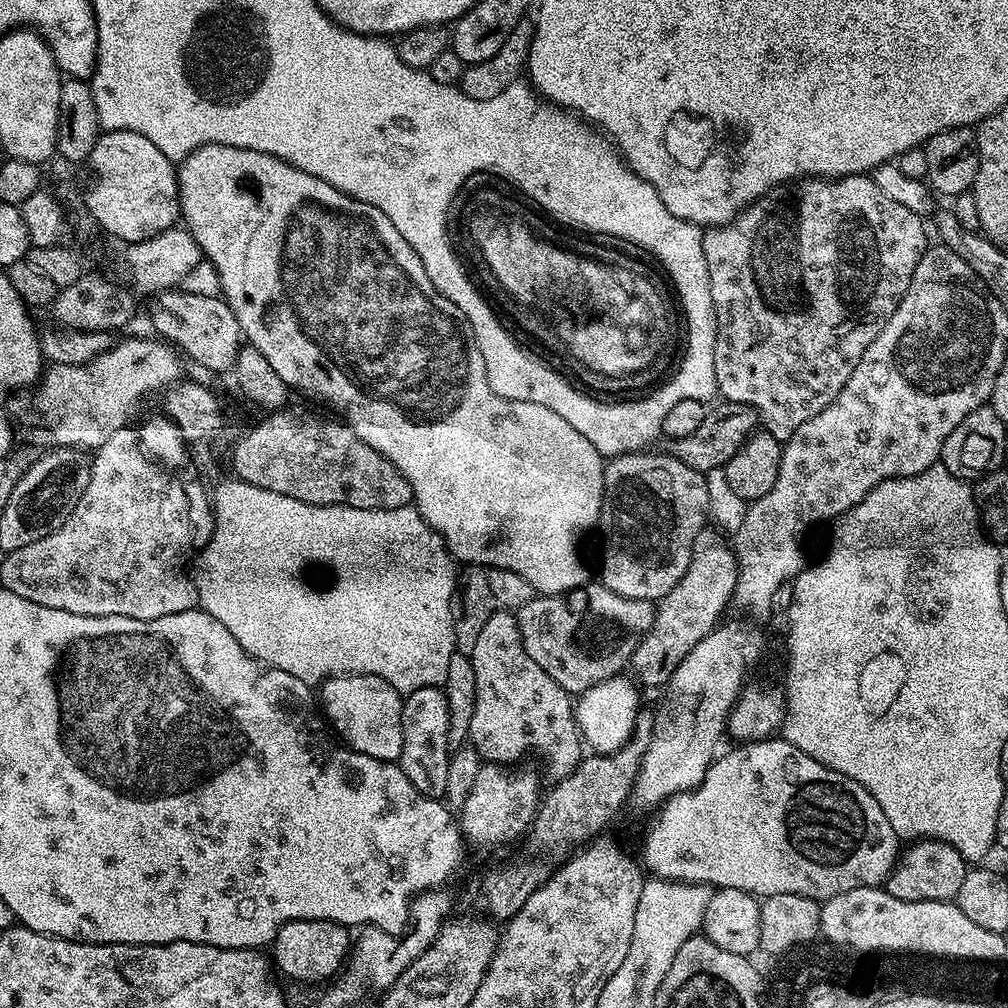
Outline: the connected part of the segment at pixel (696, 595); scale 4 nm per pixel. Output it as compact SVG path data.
M712 526L702 529L698 538L694 538L694 550L690 566L686 566L686 574L682 574L682 578L678 578L678 586L674 586L674 590L656 604L654 626L638 650L634 650L630 661L631 671L636 671L635 679L641 685L644 683L648 688L657 689L667 685L682 658L686 658L686 654L690 654L690 650L694 650L694 646L712 632L721 621L724 607L733 601L732 594L740 571L733 545L729 541L727 544L723 535L723 531Z

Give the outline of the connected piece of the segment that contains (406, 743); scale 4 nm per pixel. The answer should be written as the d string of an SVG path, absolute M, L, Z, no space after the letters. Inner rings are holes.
M443 687L419 688L403 697L402 754L398 761L402 774L410 778L414 790L440 800L448 788L448 731L450 710L446 706Z

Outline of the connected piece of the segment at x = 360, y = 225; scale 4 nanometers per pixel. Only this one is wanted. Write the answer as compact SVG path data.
M203 144L201 148L194 149L185 160L179 161L176 181L180 184L180 220L183 227L193 236L194 242L201 248L203 259L209 260L216 268L220 279L220 296L230 306L230 310L234 310L234 318L238 318L238 326L243 339L252 344L254 350L258 350L258 354L262 354L266 358L266 362L270 362L270 367L278 373L278 378L282 378L282 382L286 382L286 386L293 393L301 392L302 395L309 396L310 399L317 400L318 403L325 404L328 408L333 408L337 412L333 413L349 428L352 428L354 434L358 434L358 438L362 438L362 442L366 442L366 446L370 446L378 454L382 454L382 458L389 460L404 475L406 482L410 484L414 506L420 511L422 518L429 527L439 534L444 542L444 547L452 555L453 560L464 566L479 566L485 570L501 568L502 570L513 571L514 574L521 575L526 582L530 582L530 586L540 594L567 594L573 588L582 588L589 583L588 568L584 565L583 558L580 557L580 539L583 538L587 528L595 529L600 519L600 507L604 497L605 457L601 456L600 451L590 442L586 442L586 438L582 438L582 434L578 434L578 430L574 430L574 426L570 426L570 422L566 422L566 418L554 414L554 410L550 410L546 406L538 406L538 402L518 402L510 398L502 398L498 394L494 394L494 390L490 390L490 382L486 378L486 362L478 350L476 339L472 336L468 319L460 313L458 306L454 306L454 302L442 298L442 294L438 294L438 290L434 290L434 282L430 282L430 278L422 266L422 258L418 258L418 254L414 254L410 242L406 242L406 238L402 238L402 234L398 234L394 222L390 222L390 218L386 218L386 214L382 214L382 210L378 210L361 200L356 200L353 196L347 196L342 190L330 186L330 182L322 182L322 178L314 178L314 174L306 174L301 168L295 168L292 164L287 164L285 160L279 160L276 156L271 156L265 152L239 148L238 146Z

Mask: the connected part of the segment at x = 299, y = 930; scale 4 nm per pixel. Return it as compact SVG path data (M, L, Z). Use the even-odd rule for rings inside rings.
M295 920L294 922L286 922L286 926L282 926L278 930L276 939L270 945L270 956L281 977L283 977L282 975L289 976L290 979L301 980L304 984L316 984L319 980L329 979L328 981L331 981L345 967L346 961L349 959L350 936L348 940L348 932L349 929L345 925L335 924L329 920Z

